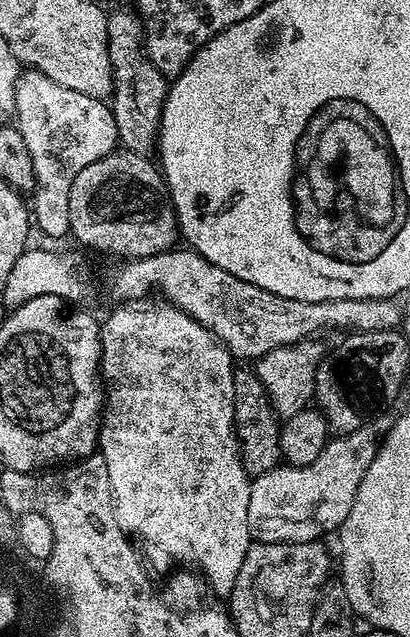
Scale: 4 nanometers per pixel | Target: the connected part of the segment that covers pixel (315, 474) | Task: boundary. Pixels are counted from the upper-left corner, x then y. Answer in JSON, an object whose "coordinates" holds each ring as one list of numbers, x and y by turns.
{"coordinates":[[375,424,357,428,357,432,349,432,332,437,326,448,308,466,289,466,280,464,269,472,257,474,251,478,249,492,249,528,255,542,313,542,322,539,322,534,338,531,343,521,353,508,353,500,357,496,357,488,361,488,361,480,373,464,373,456,379,450,381,430]]}

